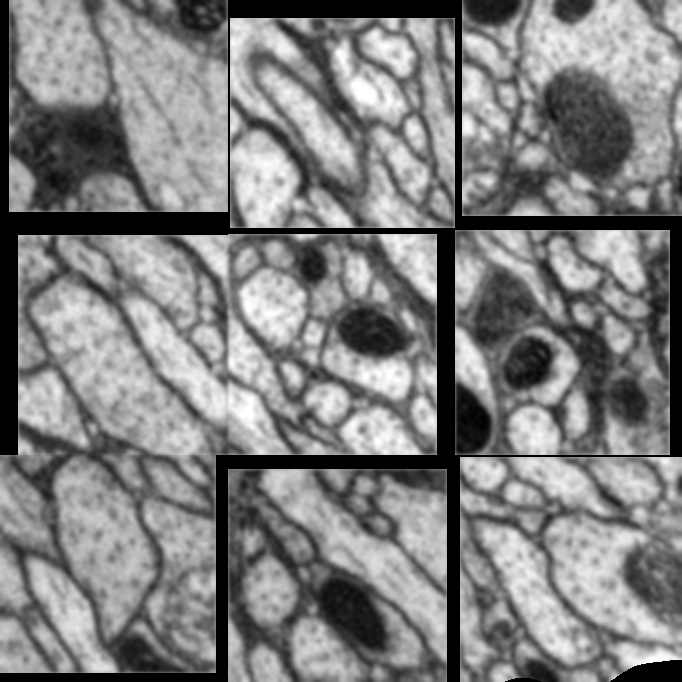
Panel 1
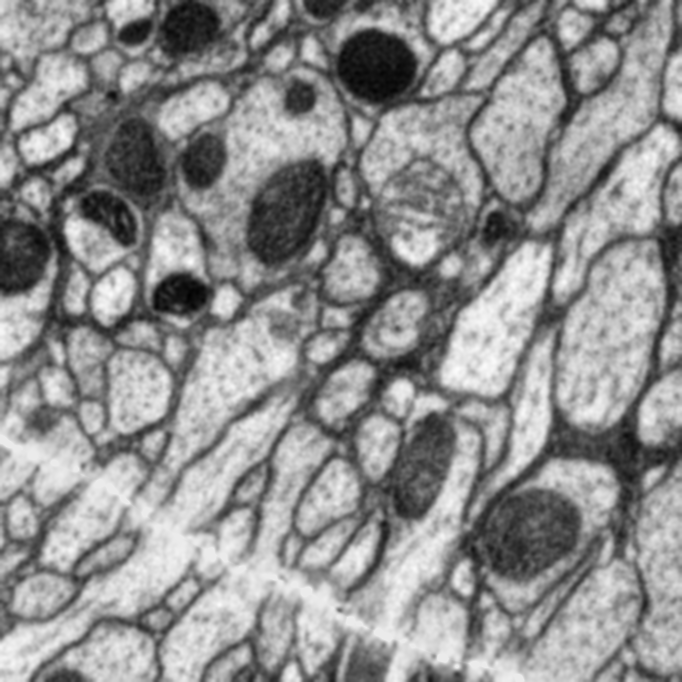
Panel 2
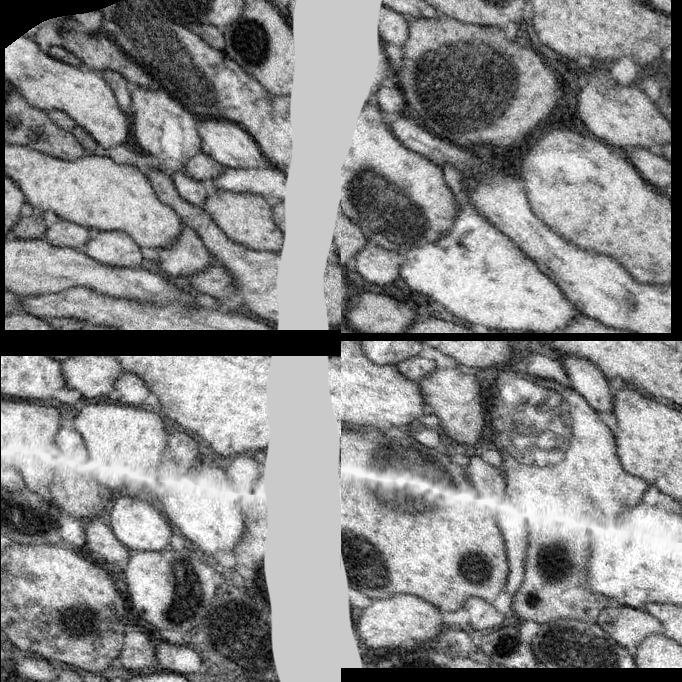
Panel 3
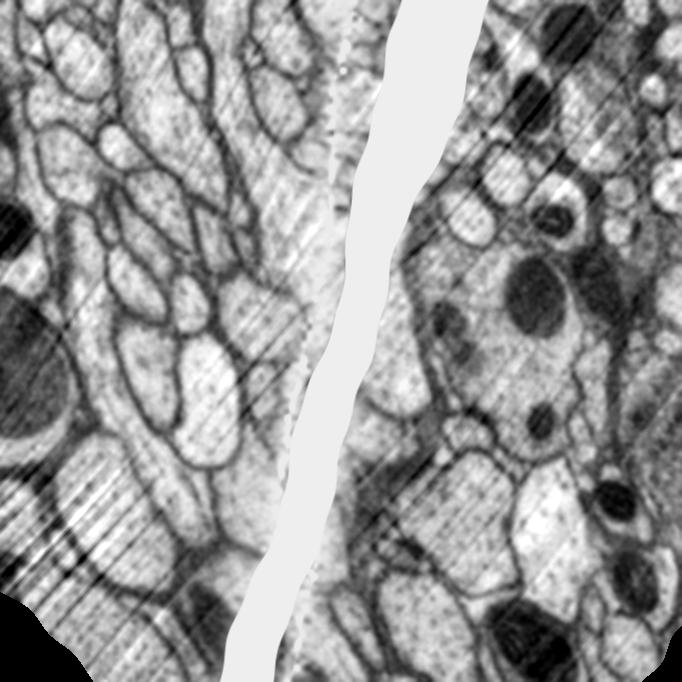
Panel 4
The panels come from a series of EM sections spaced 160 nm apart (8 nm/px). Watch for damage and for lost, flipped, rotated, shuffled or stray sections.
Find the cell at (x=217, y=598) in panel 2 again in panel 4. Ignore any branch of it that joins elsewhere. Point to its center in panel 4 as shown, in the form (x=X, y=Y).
(x=169, y=128)

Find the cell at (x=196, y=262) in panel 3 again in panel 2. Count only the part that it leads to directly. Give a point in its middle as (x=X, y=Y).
(x=238, y=527)

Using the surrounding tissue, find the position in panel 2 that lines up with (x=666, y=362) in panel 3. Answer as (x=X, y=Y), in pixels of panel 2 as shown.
(x=566, y=187)

